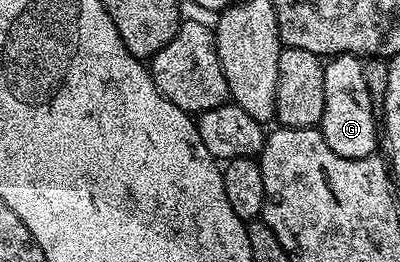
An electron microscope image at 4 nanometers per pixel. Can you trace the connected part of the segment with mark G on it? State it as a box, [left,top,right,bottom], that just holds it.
[318,53,378,159]

